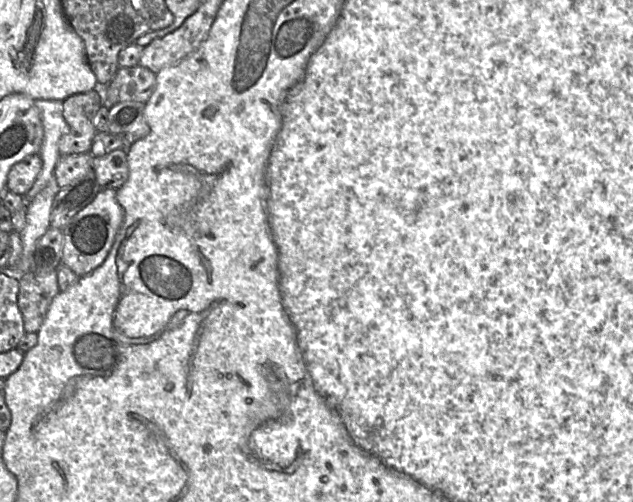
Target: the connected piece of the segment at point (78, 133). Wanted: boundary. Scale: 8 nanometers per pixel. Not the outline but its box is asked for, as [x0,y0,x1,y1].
[58,88,102,155]

